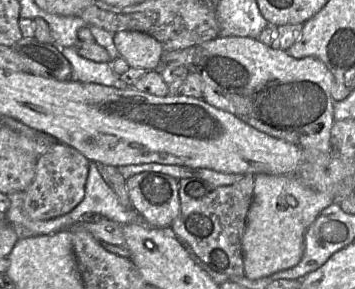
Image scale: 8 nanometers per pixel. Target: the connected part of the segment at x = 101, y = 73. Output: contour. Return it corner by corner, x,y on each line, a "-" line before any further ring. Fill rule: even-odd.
74,46
61,48
72,66
71,80
94,83
120,89
133,87
118,79
109,62
95,62
80,56

